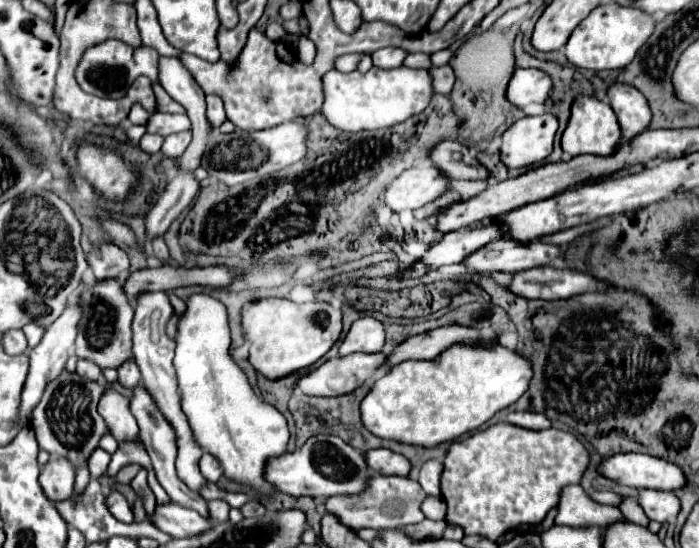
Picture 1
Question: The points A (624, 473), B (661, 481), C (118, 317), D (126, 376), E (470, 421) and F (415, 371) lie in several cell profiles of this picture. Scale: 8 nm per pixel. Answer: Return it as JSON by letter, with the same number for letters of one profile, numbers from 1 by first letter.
{"A":1,"B":1,"C":2,"D":3,"E":4,"F":4}

